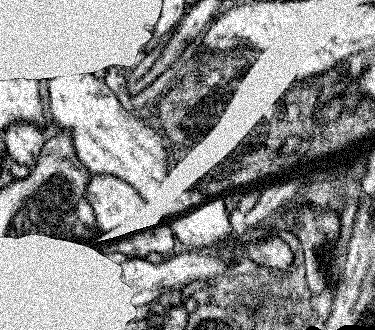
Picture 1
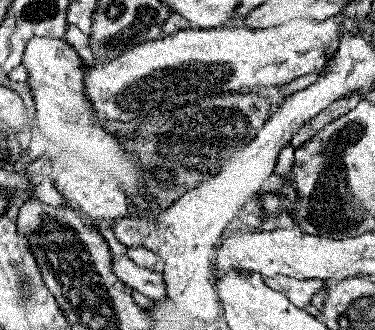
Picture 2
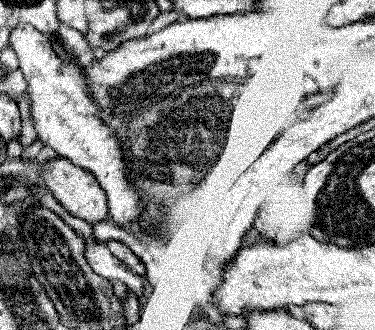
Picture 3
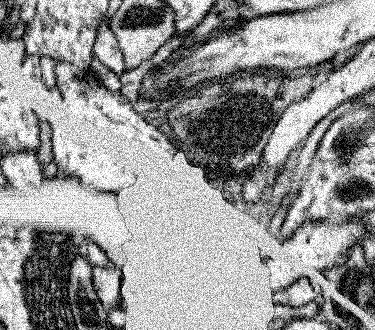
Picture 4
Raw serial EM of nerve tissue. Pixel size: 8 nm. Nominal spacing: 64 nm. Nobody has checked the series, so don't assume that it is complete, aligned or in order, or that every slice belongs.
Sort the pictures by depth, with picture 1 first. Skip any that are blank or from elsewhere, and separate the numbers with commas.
1, 4, 3, 2

